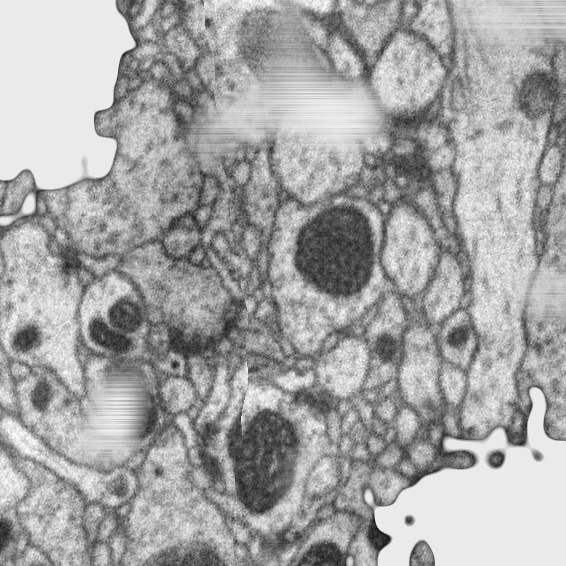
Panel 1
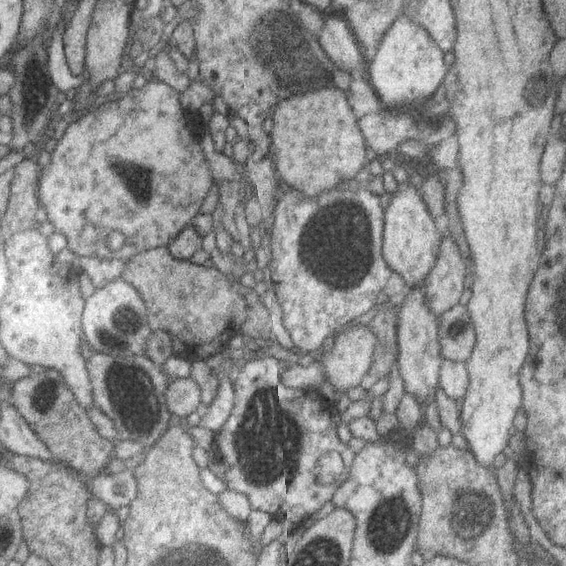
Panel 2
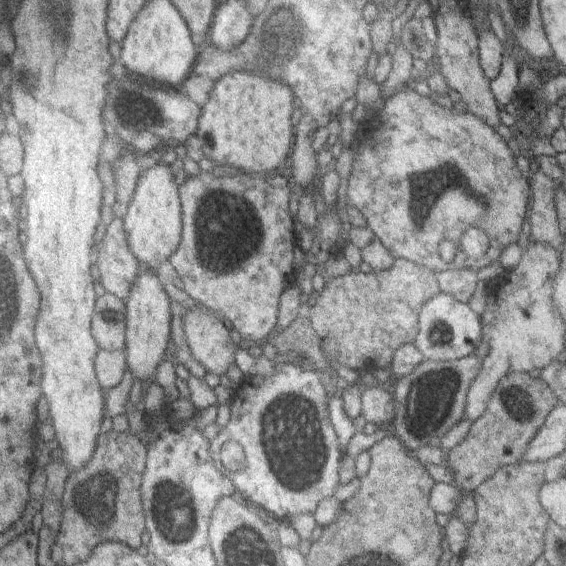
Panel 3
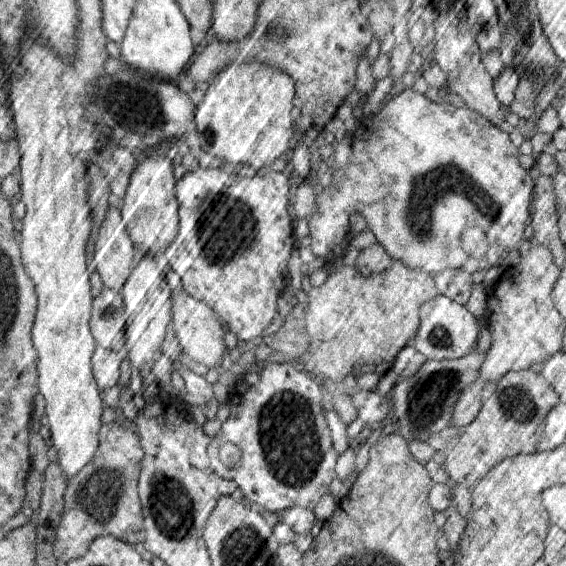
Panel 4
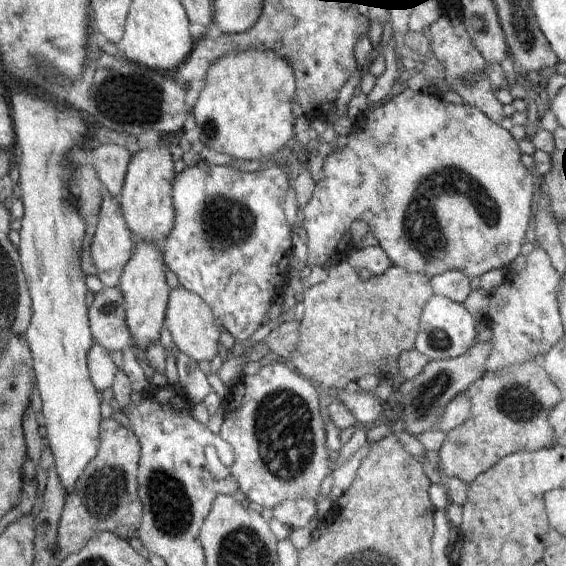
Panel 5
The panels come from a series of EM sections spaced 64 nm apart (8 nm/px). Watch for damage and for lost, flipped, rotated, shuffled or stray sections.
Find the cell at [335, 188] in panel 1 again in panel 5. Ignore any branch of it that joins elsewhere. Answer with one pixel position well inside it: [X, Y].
[247, 107]

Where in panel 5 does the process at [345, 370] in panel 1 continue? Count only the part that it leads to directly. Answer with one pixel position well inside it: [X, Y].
[192, 323]

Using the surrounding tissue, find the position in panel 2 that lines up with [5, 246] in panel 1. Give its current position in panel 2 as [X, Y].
[6, 249]

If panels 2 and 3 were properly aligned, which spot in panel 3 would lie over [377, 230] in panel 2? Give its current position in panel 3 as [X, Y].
[188, 221]

